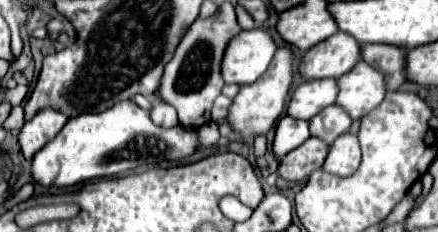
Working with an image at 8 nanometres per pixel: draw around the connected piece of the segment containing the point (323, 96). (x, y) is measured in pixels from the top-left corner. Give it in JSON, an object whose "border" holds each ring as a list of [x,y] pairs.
{"border":[[[334,78],[304,82],[296,88],[290,100],[288,116],[310,120],[318,112],[322,112],[326,106],[334,104],[336,96],[338,96],[338,82]]]}

